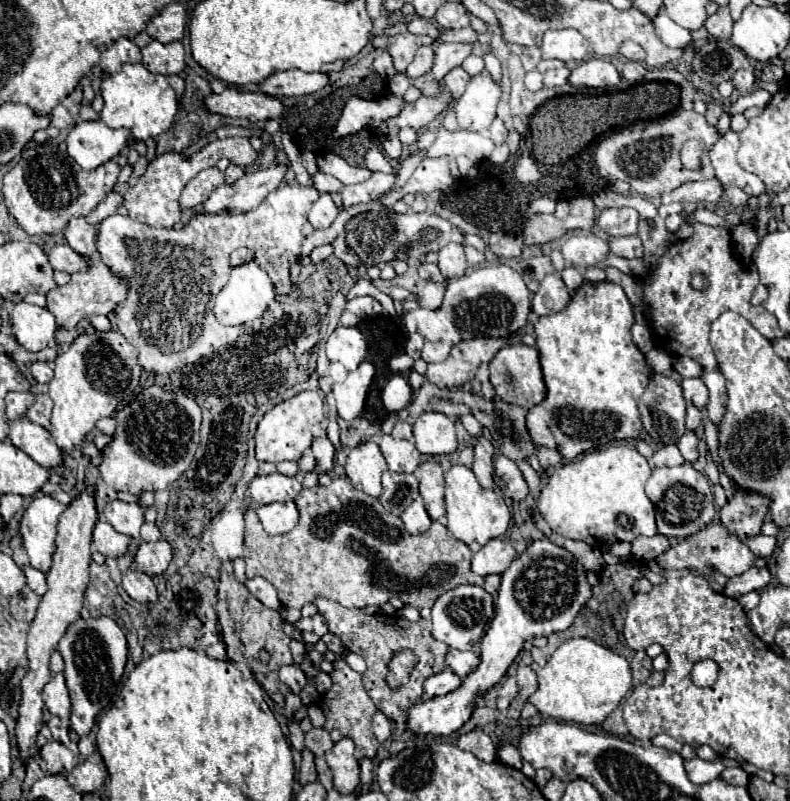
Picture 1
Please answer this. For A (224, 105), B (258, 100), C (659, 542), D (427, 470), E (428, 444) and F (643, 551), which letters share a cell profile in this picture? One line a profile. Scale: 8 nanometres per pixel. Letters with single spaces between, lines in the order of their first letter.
A B
C F
D
E

